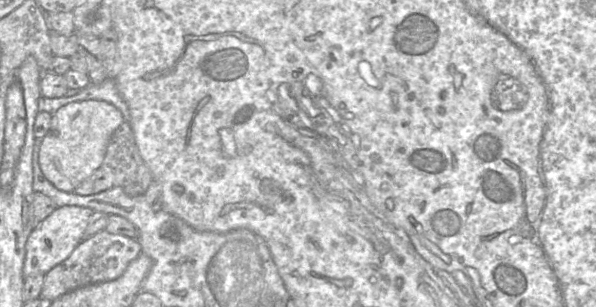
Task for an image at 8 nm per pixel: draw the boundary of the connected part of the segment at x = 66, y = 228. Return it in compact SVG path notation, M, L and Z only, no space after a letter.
M80 206L57 207L45 220L30 233L26 242L24 278L32 275L45 275L56 265L66 260L84 239L90 216L94 211Z

